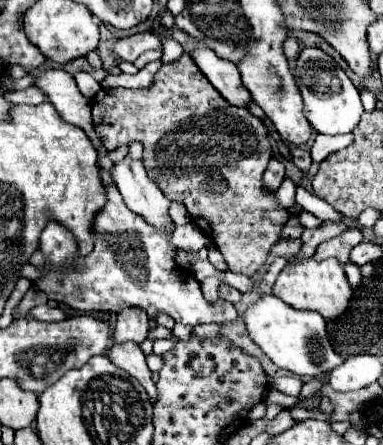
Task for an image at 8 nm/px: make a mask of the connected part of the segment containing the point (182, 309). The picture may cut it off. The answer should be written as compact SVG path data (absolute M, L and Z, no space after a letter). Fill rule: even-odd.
M104 183L106 205L94 217L92 235L94 235L94 249L88 255L80 255L78 241L68 227L62 227L58 221L48 221L40 235L40 251L44 255L44 267L38 267L42 277L34 281L34 285L58 303L72 307L74 311L88 313L88 311L108 311L118 313L124 307L142 307L152 319L158 311L168 313L174 321L184 325L198 325L198 323L224 323L234 321L238 311L228 301L208 303L202 297L200 285L182 271L176 261L174 253L176 247L170 243L174 233L174 223L166 227L166 231L158 231L150 227L142 215L134 215L114 185Z

